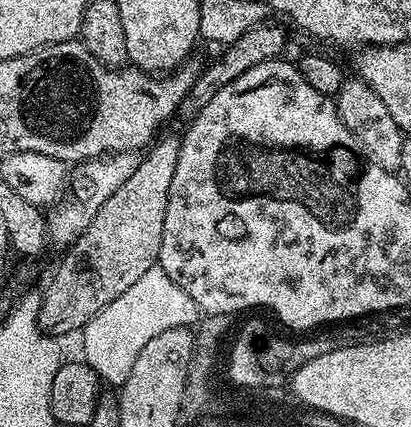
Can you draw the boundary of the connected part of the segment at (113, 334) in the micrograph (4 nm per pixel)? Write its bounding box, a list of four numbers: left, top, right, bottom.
[82,264,200,387]

